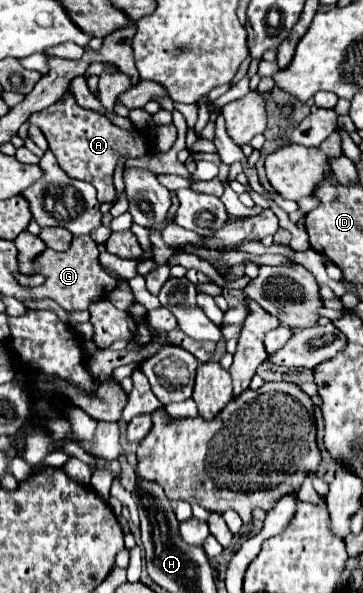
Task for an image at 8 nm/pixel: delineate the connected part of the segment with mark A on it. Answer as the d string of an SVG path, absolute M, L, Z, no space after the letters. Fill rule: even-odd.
M65 91L63 97L55 101L49 109L33 113L29 117L29 123L37 125L43 131L49 143L49 149L55 153L59 167L73 179L89 181L97 189L97 199L101 203L105 201L111 203L115 199L113 173L115 173L117 161L145 157L151 151L147 133L139 131L137 127L133 127L131 131L113 127L113 123L105 115L79 107L71 91Z

